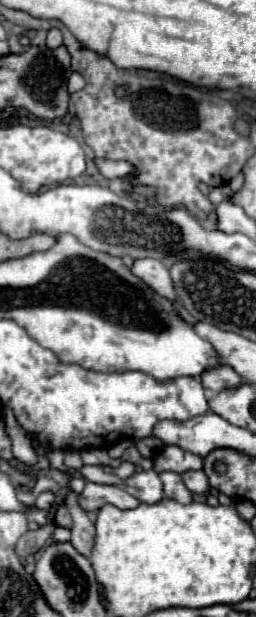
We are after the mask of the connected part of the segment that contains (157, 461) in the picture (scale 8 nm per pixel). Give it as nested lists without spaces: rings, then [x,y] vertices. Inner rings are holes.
[[[167,446],[165,452],[157,452],[153,456],[153,470],[155,472],[185,472],[185,470],[201,470],[203,468],[203,458],[195,456],[191,452],[185,452],[177,446]]]

